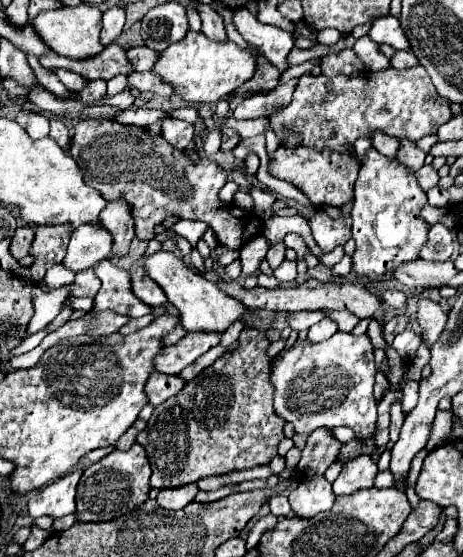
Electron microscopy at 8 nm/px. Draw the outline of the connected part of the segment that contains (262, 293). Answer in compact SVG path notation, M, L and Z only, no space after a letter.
M306 279L302 285L298 287L292 287L292 289L262 289L262 287L254 287L254 289L242 289L236 281L218 281L216 283L226 295L242 301L246 307L252 307L252 309L270 309L270 311L336 311L336 309L346 309L354 315L358 315L360 319L376 319L380 325L384 328L384 307L382 307L382 301L366 291L364 287L360 285L354 285L354 283L324 283L324 281L318 281L318 279Z

